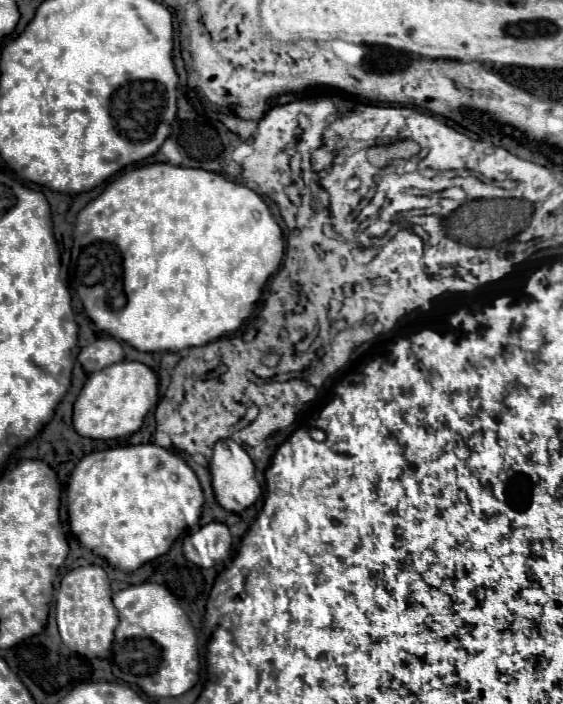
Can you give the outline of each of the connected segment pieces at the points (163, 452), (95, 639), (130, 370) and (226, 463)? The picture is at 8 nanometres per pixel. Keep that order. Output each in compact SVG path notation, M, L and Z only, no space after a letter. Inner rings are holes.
M153 443L89 453L77 463L67 485L71 531L83 547L91 549L95 555L107 559L109 565L125 573L133 573L147 561L165 555L175 539L199 523L203 507L203 491L193 469L179 455L159 445L149 445Z
M97 565L77 567L61 579L57 593L57 625L63 643L83 657L105 657L111 655L111 645L117 627L117 609L113 609L109 577Z
M119 361L97 373L91 373L73 405L73 427L81 437L107 441L137 433L145 415L157 405L157 377L137 361Z
M225 439L225 441L215 443L209 471L213 477L213 491L215 491L217 503L231 513L241 513L243 509L251 507L257 501L257 497L261 495L261 487L255 479L255 465L253 465L251 457L247 455L247 451L239 443L235 443L233 439Z

